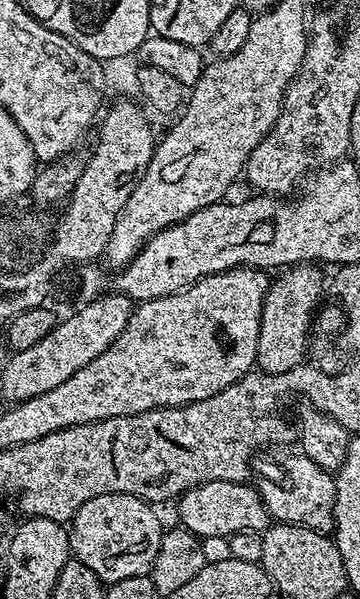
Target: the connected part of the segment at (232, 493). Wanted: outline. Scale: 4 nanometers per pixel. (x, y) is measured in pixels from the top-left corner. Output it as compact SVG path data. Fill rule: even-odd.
M215 481L192 487L180 496L176 504L180 526L189 530L202 541L209 541L216 535L228 537L244 531L264 533L269 530L271 520L269 510L257 492L256 486L248 482L236 483L235 481Z

